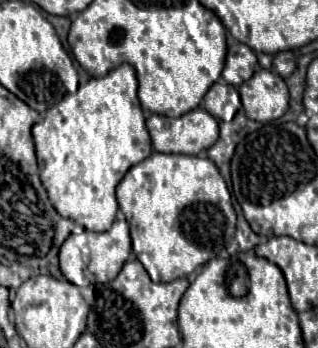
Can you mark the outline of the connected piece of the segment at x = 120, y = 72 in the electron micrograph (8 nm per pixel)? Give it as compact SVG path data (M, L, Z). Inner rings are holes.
M123 63L105 77L89 79L77 89L75 95L65 95L47 111L45 119L33 127L33 139L37 147L41 183L45 189L49 189L49 201L57 213L75 221L87 231L107 231L119 209L115 199L117 183L123 179L129 167L151 155L151 137L147 133L143 109L137 99L135 69Z

